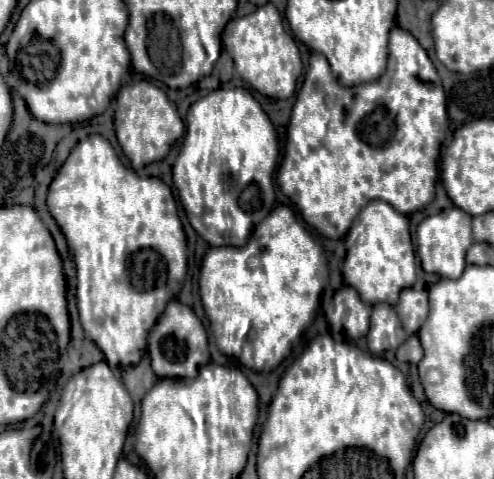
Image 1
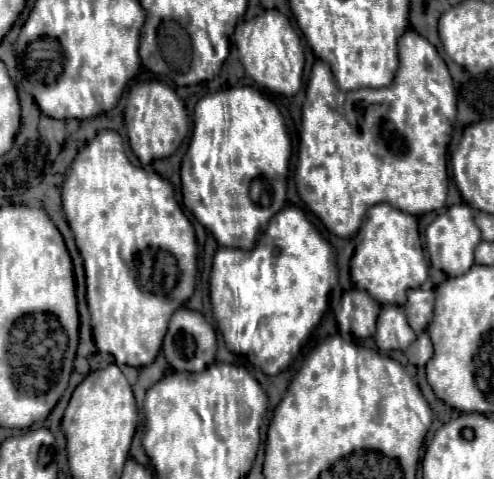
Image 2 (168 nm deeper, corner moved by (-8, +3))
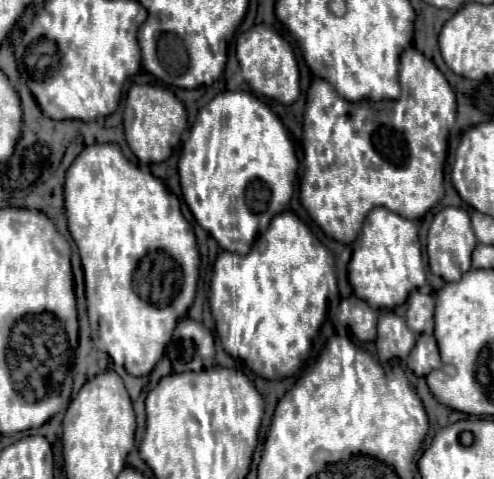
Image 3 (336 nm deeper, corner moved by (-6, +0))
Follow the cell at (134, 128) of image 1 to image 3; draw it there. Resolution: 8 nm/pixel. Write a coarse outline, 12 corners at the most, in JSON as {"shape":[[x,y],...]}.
{"shape":[[130,86],[124,132],[144,164],[186,130],[184,104],[160,86]]}

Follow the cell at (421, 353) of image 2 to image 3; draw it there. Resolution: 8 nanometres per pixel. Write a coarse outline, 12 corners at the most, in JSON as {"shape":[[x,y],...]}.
{"shape":[[420,336],[408,356],[408,368],[426,376],[440,366],[434,336]]}

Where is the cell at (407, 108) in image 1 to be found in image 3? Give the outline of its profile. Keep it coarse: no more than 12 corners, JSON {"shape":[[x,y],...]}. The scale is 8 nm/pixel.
{"shape":[[414,46],[398,100],[314,78],[300,202],[352,244],[444,198],[456,96]]}

